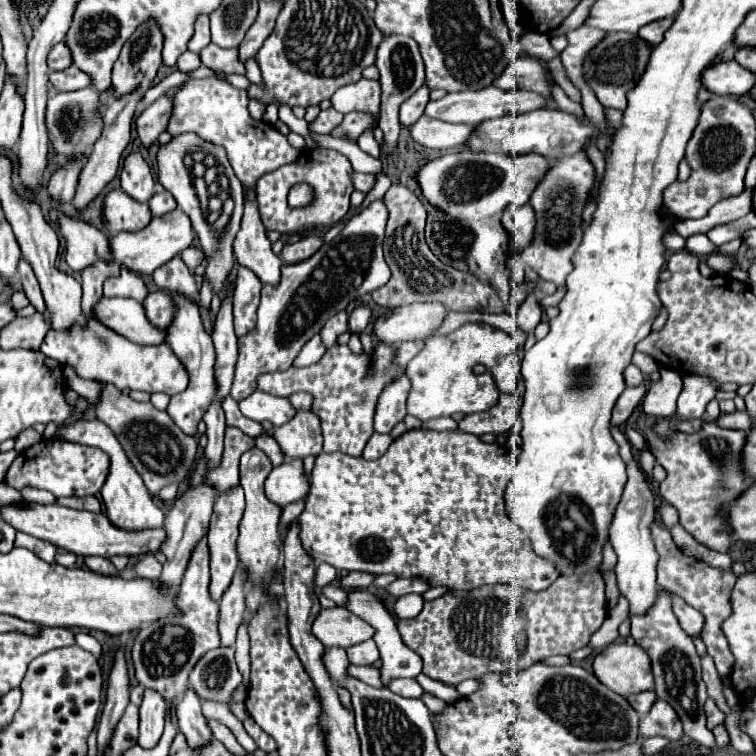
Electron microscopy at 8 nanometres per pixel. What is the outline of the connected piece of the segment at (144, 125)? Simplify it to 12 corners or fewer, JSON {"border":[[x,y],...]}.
{"border":[[173,91],[159,97],[135,121],[145,149],[167,129]]}

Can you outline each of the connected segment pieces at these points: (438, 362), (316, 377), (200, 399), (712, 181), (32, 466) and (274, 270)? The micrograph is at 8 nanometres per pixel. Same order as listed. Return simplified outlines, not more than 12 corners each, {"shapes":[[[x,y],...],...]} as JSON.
{"shapes":[[[487,323],[431,337],[405,369],[407,413],[479,413],[517,349]],[[335,345],[311,367],[263,373],[257,389],[307,391],[323,451],[361,457],[395,347]],[[167,291],[175,317],[165,343],[187,367],[189,387],[171,397],[169,417],[197,433],[215,395],[215,349],[199,307]],[[735,97],[701,107],[691,177],[663,207],[699,219],[743,191],[755,121]],[[43,439],[19,453],[5,481],[55,497],[97,495],[101,449]],[[253,191],[233,243],[237,263],[263,285],[279,285],[283,263],[271,251]]]}

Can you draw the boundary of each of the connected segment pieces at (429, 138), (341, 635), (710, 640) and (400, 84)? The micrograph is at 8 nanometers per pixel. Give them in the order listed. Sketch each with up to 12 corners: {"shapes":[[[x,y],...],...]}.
{"shapes":[[[421,115],[411,137],[429,149],[461,145],[471,125]],[[343,607],[321,609],[313,635],[349,649],[373,637],[371,625]],[[661,525],[657,585],[705,617],[701,639],[721,677],[734,665],[721,631],[735,575],[685,555]],[[383,35],[381,155],[397,151],[399,105],[425,81],[415,39]]]}

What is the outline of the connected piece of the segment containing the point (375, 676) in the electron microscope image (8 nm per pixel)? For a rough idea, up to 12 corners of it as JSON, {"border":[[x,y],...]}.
{"border":[[349,665],[351,677],[381,687],[377,667]]}

